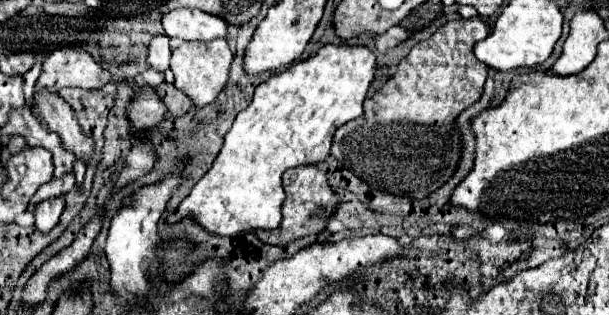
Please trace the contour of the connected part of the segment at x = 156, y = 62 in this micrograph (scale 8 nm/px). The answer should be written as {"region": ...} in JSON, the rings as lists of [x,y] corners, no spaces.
{"region":[[[156,34],[148,46],[148,58],[146,58],[146,64],[150,70],[156,70],[156,72],[164,72],[168,70],[168,64],[170,64],[170,54],[172,54],[172,48],[170,48],[170,36],[166,34]]]}

